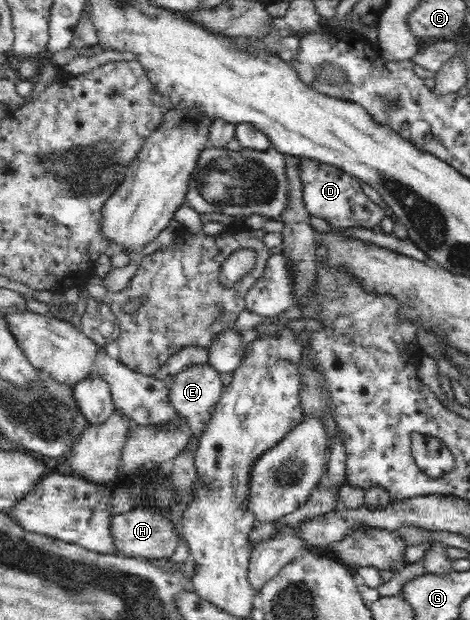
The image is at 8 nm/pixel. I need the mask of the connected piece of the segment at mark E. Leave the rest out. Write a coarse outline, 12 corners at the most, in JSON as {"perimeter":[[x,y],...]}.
{"perimeter":[[208,362],[173,377],[167,401],[193,432],[208,423],[223,390]]}

